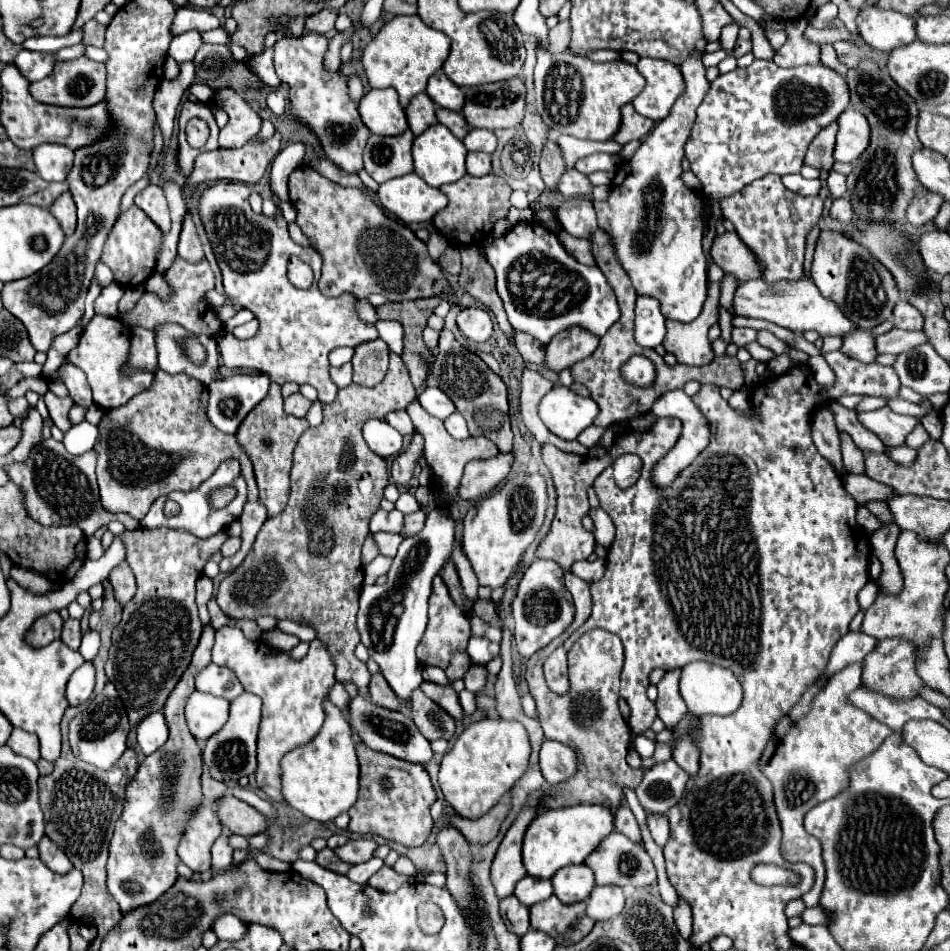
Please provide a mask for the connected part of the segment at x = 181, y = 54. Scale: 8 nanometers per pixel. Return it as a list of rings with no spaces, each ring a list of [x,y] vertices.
[[[184,32],[180,36],[174,36],[174,40],[170,42],[170,56],[182,64],[182,62],[192,62],[192,58],[196,56],[198,48],[202,46],[202,36],[200,32]]]

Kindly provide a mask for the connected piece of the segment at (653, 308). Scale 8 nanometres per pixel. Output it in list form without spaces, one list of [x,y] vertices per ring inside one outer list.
[[[640,294],[636,300],[636,342],[646,348],[656,348],[666,336],[666,318],[660,312],[660,302]]]

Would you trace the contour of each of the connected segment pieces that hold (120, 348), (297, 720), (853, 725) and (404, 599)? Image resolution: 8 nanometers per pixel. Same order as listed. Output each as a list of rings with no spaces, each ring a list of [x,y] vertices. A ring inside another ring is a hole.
[[[94,316],[88,322],[88,326],[84,328],[78,346],[74,350],[70,350],[66,360],[86,374],[88,384],[94,392],[94,402],[102,408],[118,408],[118,406],[126,404],[132,396],[146,390],[154,380],[154,376],[150,372],[140,372],[140,370],[132,372],[132,374],[122,372],[122,368],[130,360],[130,328],[124,326],[122,320],[118,320],[118,318]],[[110,370],[116,370],[116,374],[110,374]]]
[[[222,626],[216,630],[216,642],[212,648],[212,662],[218,666],[226,666],[236,672],[238,680],[242,682],[246,692],[252,692],[262,698],[262,722],[260,722],[260,734],[258,734],[258,770],[256,770],[256,784],[272,798],[282,800],[280,796],[280,758],[288,750],[294,750],[296,746],[308,742],[316,736],[316,732],[322,728],[326,720],[324,712],[324,698],[330,696],[332,686],[336,684],[336,666],[332,660],[332,654],[320,640],[312,640],[312,646],[308,654],[302,660],[292,660],[286,652],[280,652],[276,648],[268,648],[264,644],[252,642],[244,638],[244,632],[236,626]]]
[[[854,662],[832,674],[824,690],[814,698],[814,706],[808,718],[800,720],[790,728],[790,732],[782,738],[774,758],[762,770],[772,780],[772,786],[776,790],[776,810],[784,832],[782,836],[784,858],[788,862],[808,862],[816,870],[814,888],[802,898],[808,908],[818,906],[820,902],[826,870],[820,842],[816,842],[816,838],[804,830],[802,824],[804,814],[816,804],[834,798],[842,790],[846,790],[850,784],[850,768],[864,756],[872,754],[890,734],[888,726],[874,720],[860,708],[854,708],[848,700],[848,694],[862,684],[862,672],[864,664]]]
[[[436,508],[428,514],[422,532],[404,538],[398,554],[388,572],[384,586],[364,586],[360,594],[358,610],[358,632],[362,644],[368,648],[370,658],[380,666],[380,672],[392,686],[398,698],[406,700],[424,682],[422,666],[414,654],[428,622],[428,596],[432,592],[432,580],[452,558],[456,544],[454,518],[450,510]]]

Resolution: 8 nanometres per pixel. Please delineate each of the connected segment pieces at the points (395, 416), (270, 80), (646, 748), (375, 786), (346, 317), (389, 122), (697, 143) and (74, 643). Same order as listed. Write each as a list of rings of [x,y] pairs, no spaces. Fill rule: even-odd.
[[[392,412],[392,414],[388,414],[384,420],[386,420],[390,426],[394,426],[402,436],[414,434],[412,420],[410,420],[410,416],[408,416],[406,412]]]
[[[268,48],[268,50],[264,50],[262,54],[250,58],[250,60],[248,60],[248,68],[250,68],[266,86],[270,86],[270,88],[280,86],[280,80],[278,80],[278,76],[276,76],[274,64],[272,64],[272,48]]]
[[[638,735],[634,741],[634,749],[642,758],[648,758],[653,755],[654,742],[644,735]]]
[[[362,742],[356,744],[356,754],[360,766],[360,792],[356,804],[348,810],[350,832],[376,834],[404,846],[422,846],[434,828],[430,804],[436,800],[436,790],[424,766],[376,752]]]
[[[222,182],[212,188],[208,188],[202,194],[200,200],[200,214],[202,222],[206,226],[210,244],[214,248],[218,266],[222,268],[222,278],[224,278],[224,290],[226,296],[230,298],[232,304],[240,308],[248,308],[254,312],[254,316],[260,322],[260,330],[254,338],[250,340],[233,339],[232,334],[226,336],[218,342],[218,350],[222,356],[222,364],[228,370],[248,370],[248,372],[264,372],[270,376],[272,382],[284,384],[284,382],[296,382],[296,384],[312,384],[318,390],[318,400],[320,402],[332,402],[336,398],[336,384],[330,378],[330,362],[328,354],[338,348],[338,346],[358,346],[362,342],[370,342],[378,338],[378,330],[374,324],[366,324],[360,320],[356,312],[356,302],[358,298],[354,294],[342,294],[338,298],[326,298],[318,290],[318,280],[320,280],[320,270],[322,270],[322,258],[316,254],[312,248],[302,248],[296,244],[290,234],[288,234],[288,222],[282,216],[279,207],[280,200],[273,195],[276,205],[276,216],[260,216],[256,214],[250,204],[248,204],[248,186],[238,184],[238,182]],[[290,256],[298,256],[304,260],[312,270],[314,270],[314,288],[300,290],[294,288],[288,278],[286,278],[286,264]]]
[[[392,88],[366,92],[358,104],[358,112],[372,134],[398,136],[408,128],[404,108],[400,106],[398,94]]]
[[[754,60],[748,68],[720,74],[698,106],[698,118],[686,142],[686,158],[690,160],[692,172],[700,178],[704,194],[720,200],[770,172],[778,176],[800,172],[810,142],[846,110],[848,94],[846,80],[824,64],[780,68],[772,60]]]
[[[73,618],[65,620],[60,640],[72,650],[78,650],[82,640],[80,620]]]

